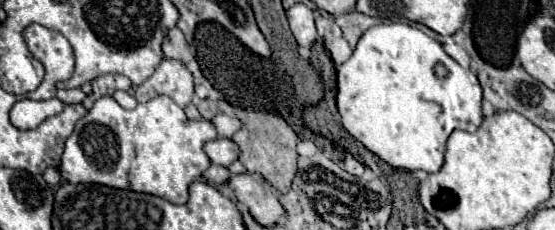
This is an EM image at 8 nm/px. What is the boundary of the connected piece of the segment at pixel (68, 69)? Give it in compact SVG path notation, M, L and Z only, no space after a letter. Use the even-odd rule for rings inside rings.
M37 23L23 31L23 39L31 55L45 67L43 83L37 87L37 91L25 93L23 99L43 97L45 101L55 97L57 81L65 81L73 73L73 49L69 41L61 33L55 33Z

